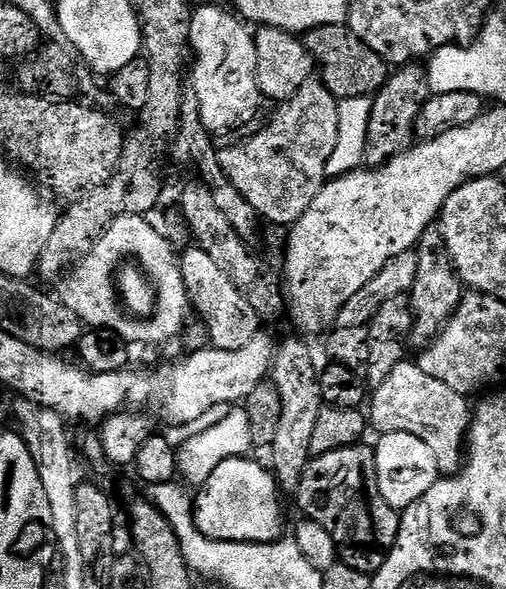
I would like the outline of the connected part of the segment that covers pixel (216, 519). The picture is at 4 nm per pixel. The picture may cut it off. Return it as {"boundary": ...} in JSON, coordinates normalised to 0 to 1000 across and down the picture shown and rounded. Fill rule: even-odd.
{"boundary":[[[470,776],[443,781],[393,830],[381,854],[387,895],[435,920],[540,920],[557,900],[553,830],[538,801],[522,789]]]}

